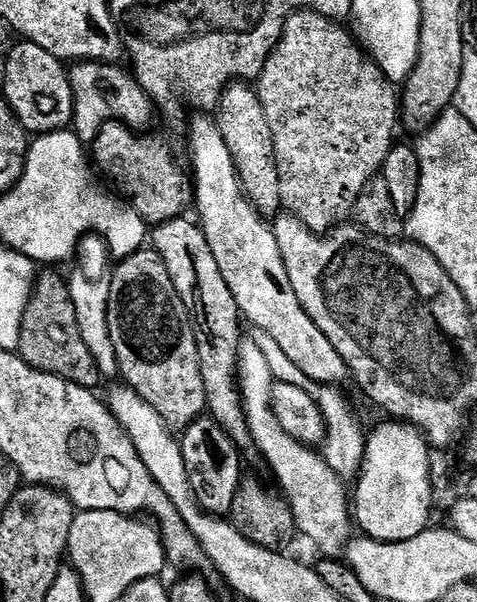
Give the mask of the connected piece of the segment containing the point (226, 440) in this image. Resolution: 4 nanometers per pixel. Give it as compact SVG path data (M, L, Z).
M210 415L200 417L198 421L185 430L185 433L186 438L182 437L180 444L185 453L187 464L192 467L196 477L196 472L198 472L198 477L202 480L202 489L206 492L205 508L214 515L229 514L233 510L234 500L238 494L238 487L244 480L244 472L242 473L242 453L238 450L239 442L231 437L230 430L221 421Z

